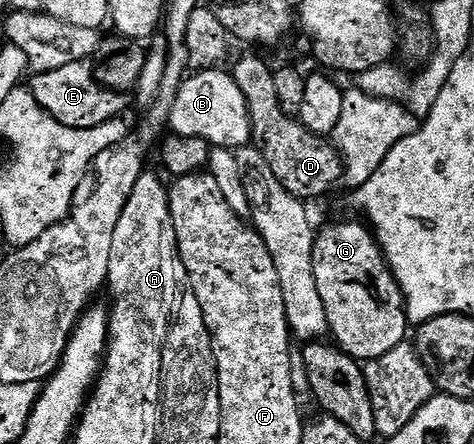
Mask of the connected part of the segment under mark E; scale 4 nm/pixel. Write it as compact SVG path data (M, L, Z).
M88 60L71 62L68 66L61 66L48 73L38 73L33 75L31 80L30 87L38 106L42 106L42 110L62 122L62 126L93 128L105 124L107 120L123 117L128 108L129 97L123 92L102 87L96 81L92 64Z

